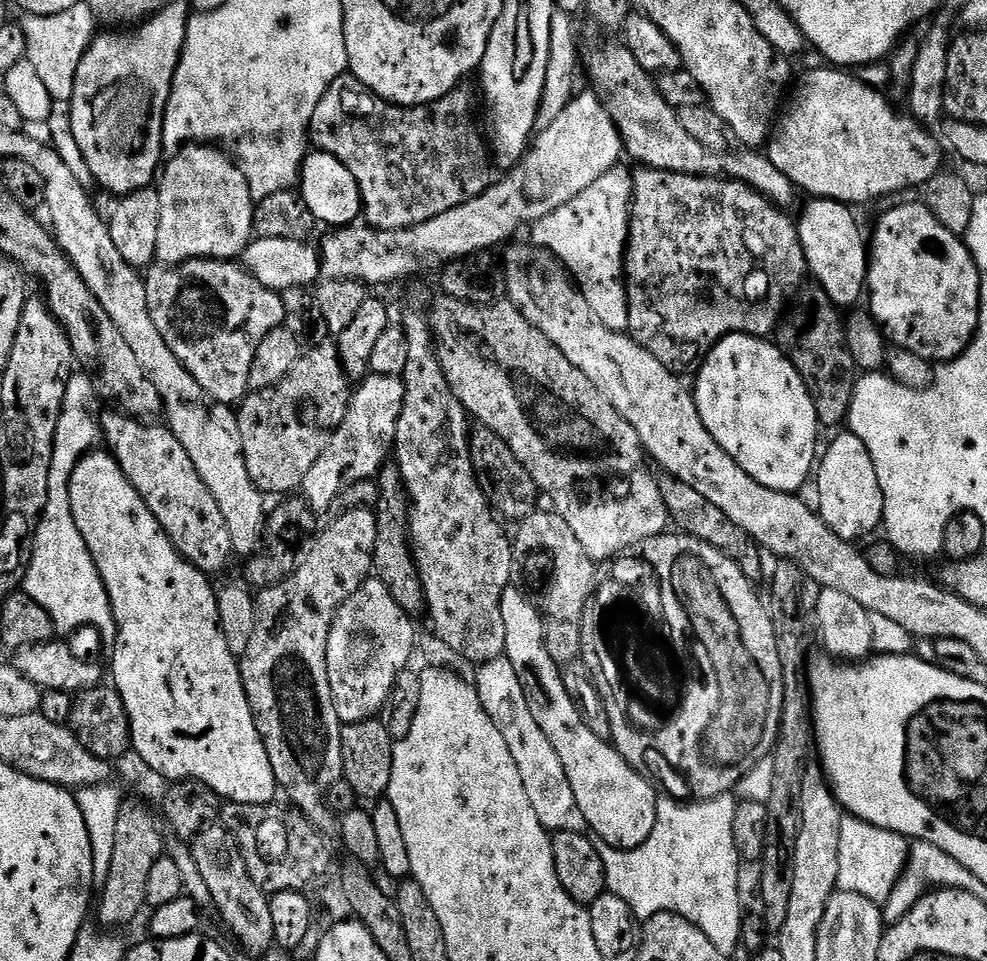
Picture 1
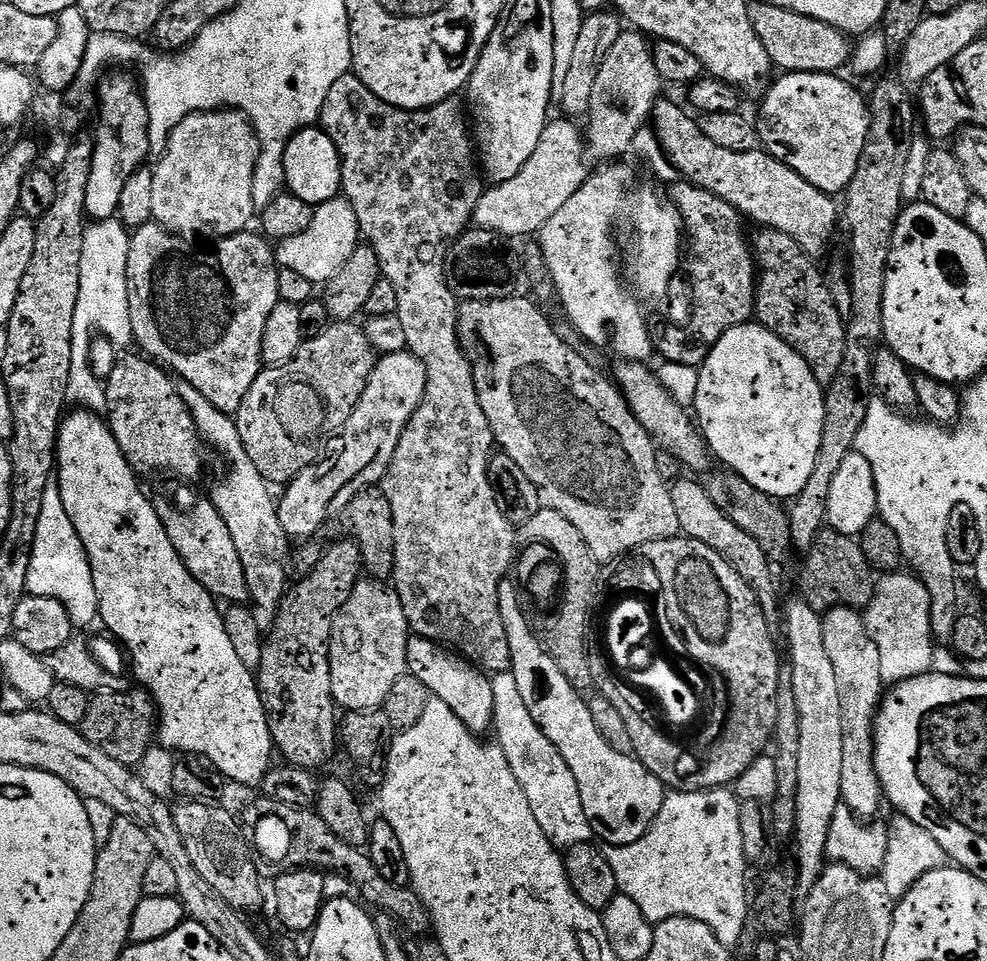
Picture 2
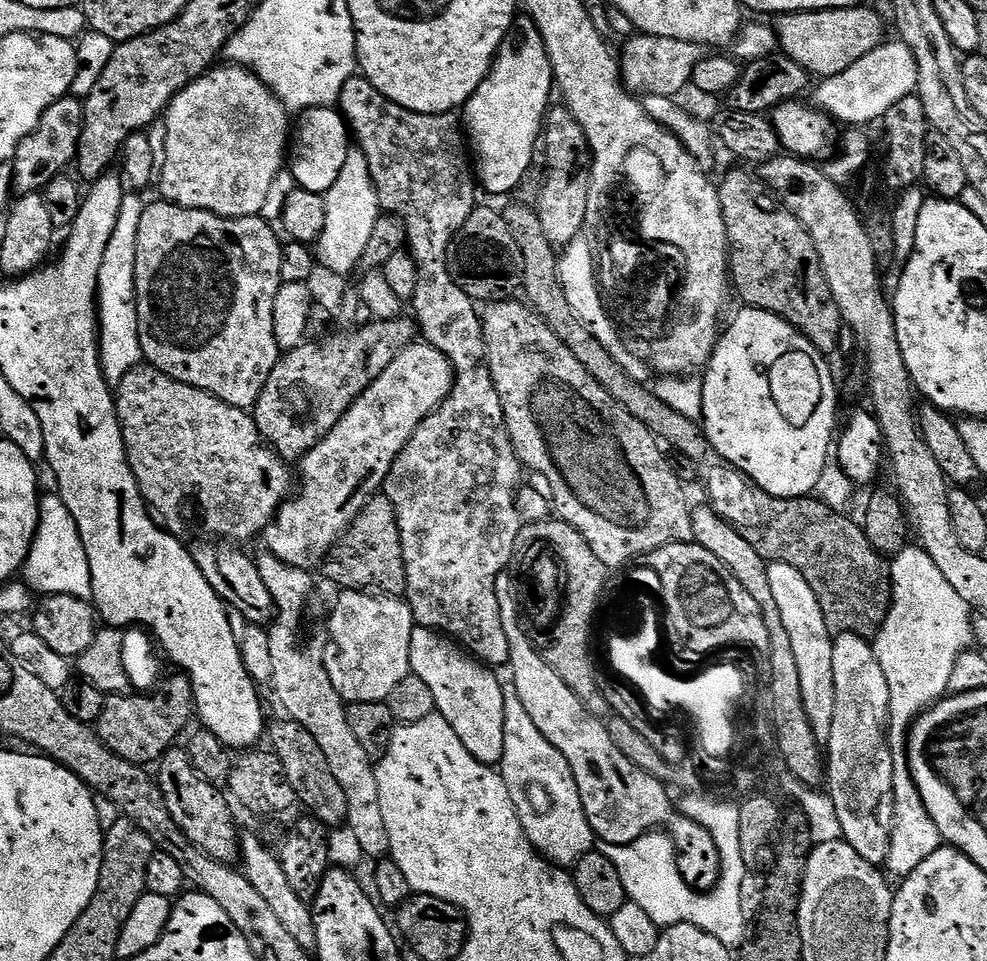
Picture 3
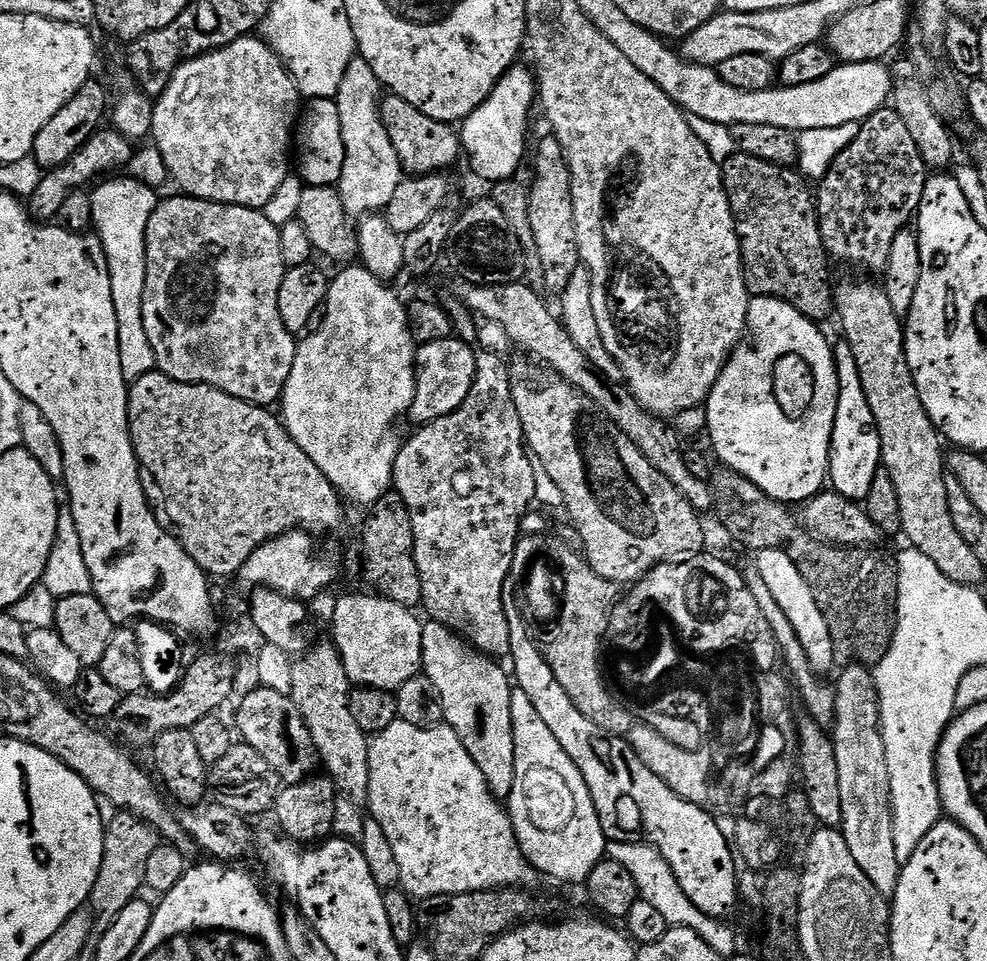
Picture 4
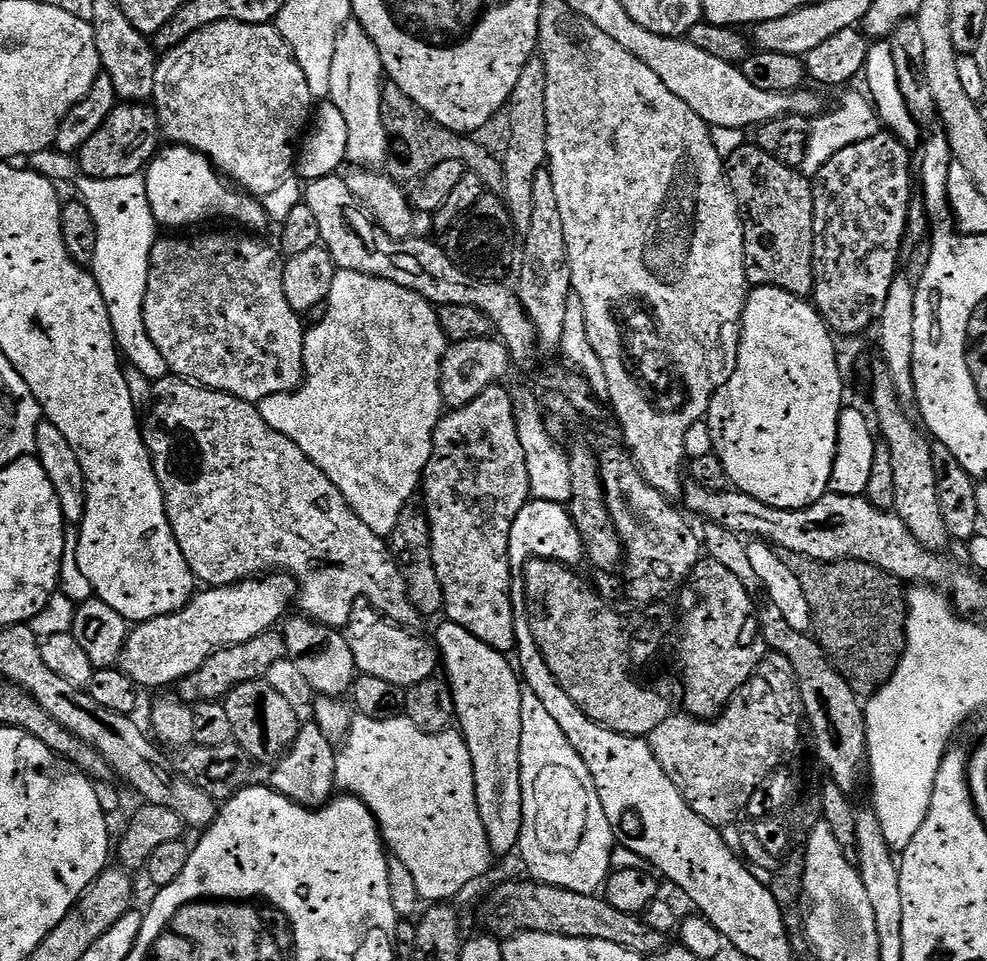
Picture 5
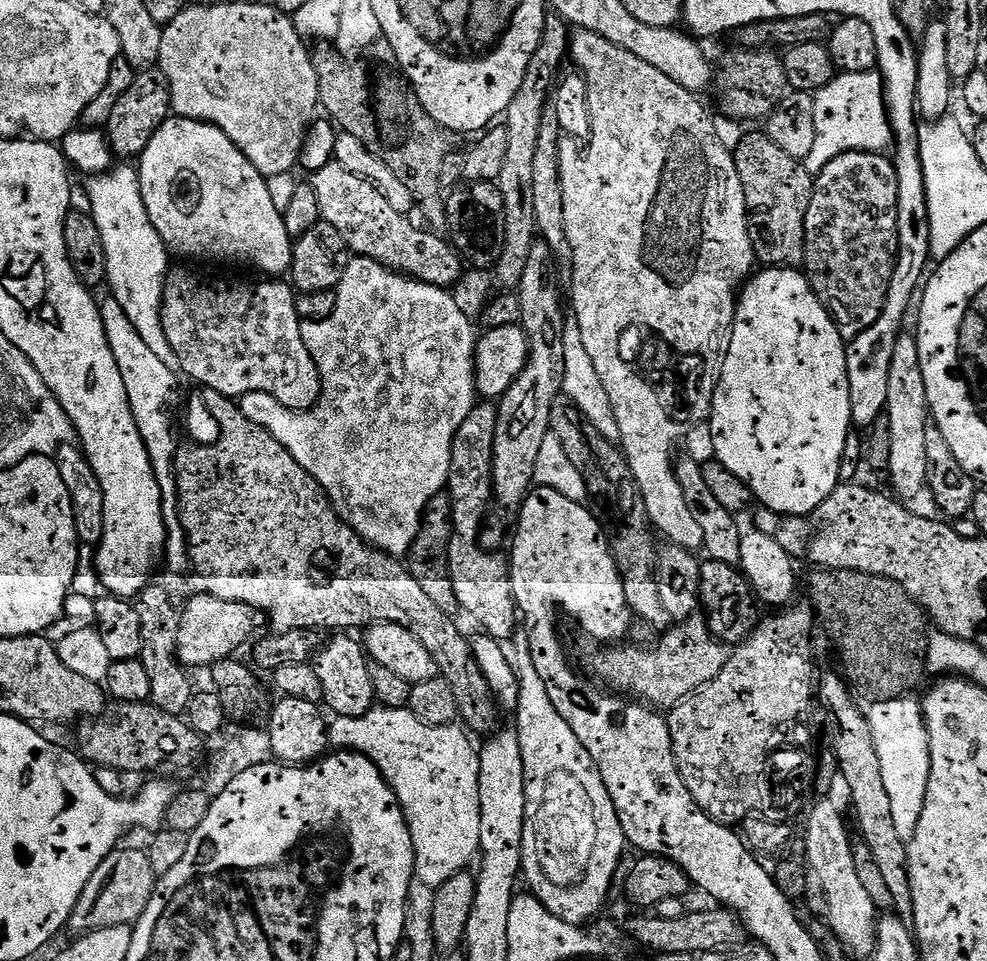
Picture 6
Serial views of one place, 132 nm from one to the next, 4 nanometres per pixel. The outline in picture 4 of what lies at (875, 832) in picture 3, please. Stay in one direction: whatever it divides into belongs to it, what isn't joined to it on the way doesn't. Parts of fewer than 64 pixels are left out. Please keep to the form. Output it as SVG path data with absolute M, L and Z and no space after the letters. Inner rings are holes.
M863 664L841 667L840 677L834 680L836 697L834 714L836 722L831 729L834 755L838 758L838 783L842 793L842 831L854 862L858 862L862 874L874 882L874 890L886 898L896 892L902 865L894 854L894 826L892 825L892 799L890 798L890 770L886 766L886 746L880 733L880 699L876 693L875 675Z

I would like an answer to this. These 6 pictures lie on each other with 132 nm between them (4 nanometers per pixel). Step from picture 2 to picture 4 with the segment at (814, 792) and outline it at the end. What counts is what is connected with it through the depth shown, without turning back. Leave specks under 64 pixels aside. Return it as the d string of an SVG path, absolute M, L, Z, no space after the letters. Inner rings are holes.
M767 548L755 553L754 566L762 574L770 594L774 594L774 602L782 606L782 614L790 618L790 626L794 626L794 634L798 634L798 642L802 642L802 650L806 650L806 658L810 658L810 666L816 672L828 674L832 664L837 663L834 642L830 642L830 626L826 626L826 618L822 610L818 610L818 602L814 602L814 594L810 586L806 586L806 578L802 578L802 570L790 562L790 554L780 548Z

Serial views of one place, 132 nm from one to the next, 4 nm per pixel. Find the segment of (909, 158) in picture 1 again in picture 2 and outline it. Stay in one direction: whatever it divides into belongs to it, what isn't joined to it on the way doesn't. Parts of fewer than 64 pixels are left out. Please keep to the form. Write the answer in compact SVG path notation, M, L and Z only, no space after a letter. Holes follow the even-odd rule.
M789 72L780 76L765 91L766 96L760 112L756 114L756 129L761 147L828 195L836 196L847 191L854 174L857 173L872 121L865 95L863 97L835 73Z

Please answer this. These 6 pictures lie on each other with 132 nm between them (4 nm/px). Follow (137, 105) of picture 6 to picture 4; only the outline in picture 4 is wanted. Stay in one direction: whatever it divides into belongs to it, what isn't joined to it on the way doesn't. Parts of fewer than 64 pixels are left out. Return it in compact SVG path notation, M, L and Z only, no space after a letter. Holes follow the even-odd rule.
M108 126L103 130L97 130L80 147L80 151L74 153L66 163L57 168L49 168L43 173L38 188L30 197L31 215L40 222L55 221L58 210L62 210L62 202L66 202L66 198L72 192L81 191L85 186L88 186L84 184L90 183L95 176L104 178L109 174L119 173L116 172L119 168L126 167L132 160L132 148L134 148L133 141L127 140L122 134L116 132L115 128Z

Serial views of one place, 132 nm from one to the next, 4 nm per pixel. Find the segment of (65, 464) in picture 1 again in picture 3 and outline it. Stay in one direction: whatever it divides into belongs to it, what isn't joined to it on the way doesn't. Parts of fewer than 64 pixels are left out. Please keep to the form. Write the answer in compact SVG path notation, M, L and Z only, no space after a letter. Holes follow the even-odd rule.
M125 195L122 202L122 210L118 210L118 226L114 226L114 235L110 237L110 246L106 246L106 258L102 258L102 270L98 270L98 290L96 291L96 307L100 317L100 365L102 366L102 374L106 378L106 382L113 386L122 382L122 378L126 378L130 374L130 370L134 370L141 361L144 360L144 351L140 345L140 335L138 334L138 310L136 309L136 275L134 274L134 262L136 261L136 247L138 246L138 225L142 222L142 214L144 213L145 201L139 200L139 195ZM44 494L40 497L40 521L32 549L22 569L22 580L36 594L73 596L91 601L90 562L86 558L86 550L82 546L74 514L66 510L66 502L62 502L59 494L51 495Z

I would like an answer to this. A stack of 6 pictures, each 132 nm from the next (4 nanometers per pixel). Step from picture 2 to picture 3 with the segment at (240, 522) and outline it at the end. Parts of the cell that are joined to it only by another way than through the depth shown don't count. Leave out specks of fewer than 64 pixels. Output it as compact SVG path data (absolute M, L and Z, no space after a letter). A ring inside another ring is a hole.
M260 550L254 559L258 566L258 574L262 574L262 582L266 582L266 590L274 598L276 614L271 624L267 625L270 638L270 654L274 661L274 678L271 687L276 688L276 696L285 708L287 719L297 720L310 734L314 734L314 742L322 746L322 754L330 762L330 770L334 770L334 778L346 790L346 806L348 807L347 831L352 831L356 844L372 859L379 862L390 853L390 834L386 834L386 821L382 819L382 802L378 794L378 778L376 764L362 750L362 742L350 730L346 701L340 697L336 689L334 676L324 669L320 660L315 660L310 653L304 652L300 645L300 627L304 624L304 611L308 608L308 595L315 590L312 581L313 573L307 568L295 568L279 560L274 553Z

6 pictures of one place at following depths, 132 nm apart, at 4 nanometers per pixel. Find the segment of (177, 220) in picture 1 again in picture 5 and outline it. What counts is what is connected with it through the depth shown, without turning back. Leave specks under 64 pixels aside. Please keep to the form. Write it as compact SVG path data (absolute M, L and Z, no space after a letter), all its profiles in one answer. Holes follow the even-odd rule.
M223 20L214 22L202 30L198 30L190 38L186 38L178 46L174 46L169 52L159 57L156 69L156 81L154 82L154 94L151 103L156 109L156 116L160 119L160 127L165 137L169 136L172 144L184 144L188 148L198 150L212 161L216 167L233 185L239 186L243 191L257 197L269 196L273 190L278 190L287 176L293 175L298 145L302 140L302 133L310 123L310 117L314 112L314 101L310 94L310 86L306 82L306 74L302 74L302 66L294 58L288 43L282 38L282 34L271 23L247 24L237 20Z

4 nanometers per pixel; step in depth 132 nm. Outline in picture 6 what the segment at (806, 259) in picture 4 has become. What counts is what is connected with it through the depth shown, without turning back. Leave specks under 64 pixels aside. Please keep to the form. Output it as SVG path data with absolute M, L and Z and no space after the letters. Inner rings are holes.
M763 131L745 134L734 150L734 155L736 169L742 178L742 190L746 194L748 233L757 261L770 268L799 269L804 263L804 223L812 197L813 173L807 172L801 161L778 150L778 146L774 146L774 142Z

